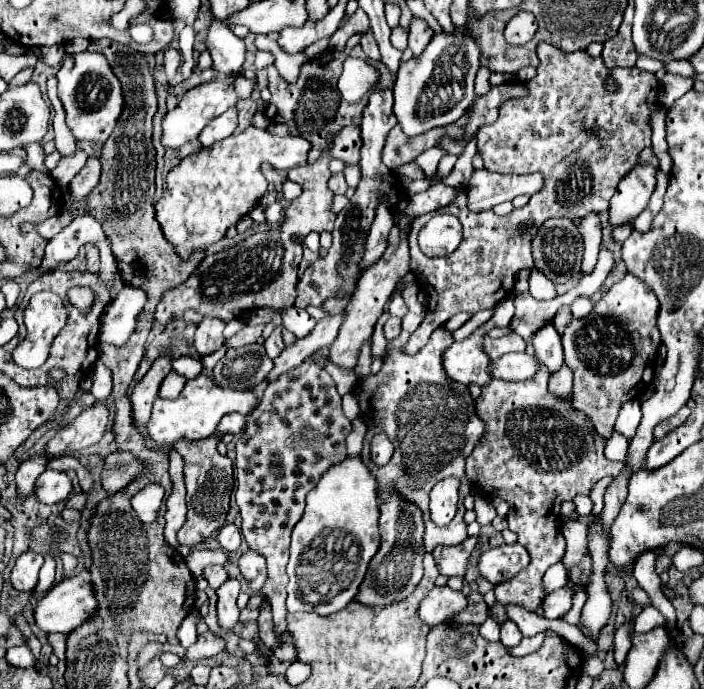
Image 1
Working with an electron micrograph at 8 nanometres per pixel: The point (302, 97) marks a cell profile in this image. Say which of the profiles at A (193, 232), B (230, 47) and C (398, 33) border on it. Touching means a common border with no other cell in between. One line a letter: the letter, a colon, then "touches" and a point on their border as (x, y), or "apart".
A: touches (306, 140)
B: apart
C: apart

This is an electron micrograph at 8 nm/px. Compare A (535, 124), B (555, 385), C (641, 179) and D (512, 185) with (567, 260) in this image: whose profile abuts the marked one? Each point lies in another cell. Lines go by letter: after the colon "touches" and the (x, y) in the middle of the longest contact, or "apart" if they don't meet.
A: touches (538, 229)
B: apart
C: apart
D: apart

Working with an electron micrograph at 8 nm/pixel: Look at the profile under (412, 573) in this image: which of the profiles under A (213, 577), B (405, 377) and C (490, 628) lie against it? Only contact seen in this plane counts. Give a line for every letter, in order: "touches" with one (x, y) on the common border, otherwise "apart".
A: apart
B: touches (415, 505)
C: apart

